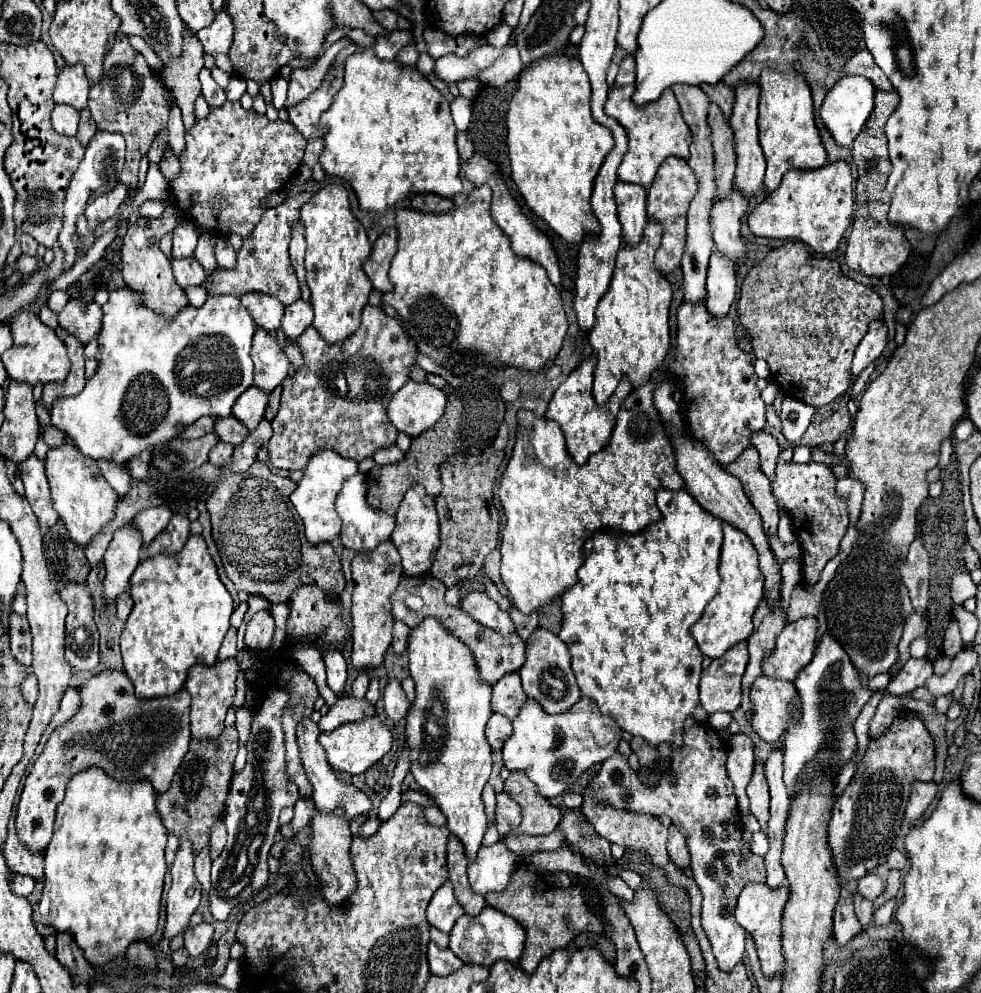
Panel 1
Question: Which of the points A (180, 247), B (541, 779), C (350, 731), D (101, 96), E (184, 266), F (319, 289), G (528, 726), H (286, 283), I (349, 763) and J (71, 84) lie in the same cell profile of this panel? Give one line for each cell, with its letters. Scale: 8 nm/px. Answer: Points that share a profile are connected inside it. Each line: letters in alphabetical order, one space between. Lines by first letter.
A
B G
C I
D
E
F
H
J

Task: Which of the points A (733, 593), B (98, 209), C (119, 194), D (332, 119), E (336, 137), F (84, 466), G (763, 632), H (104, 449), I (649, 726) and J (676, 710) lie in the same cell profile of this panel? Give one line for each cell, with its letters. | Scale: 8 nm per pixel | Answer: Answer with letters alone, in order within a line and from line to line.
A
B C
D E
F
G
H
I J

